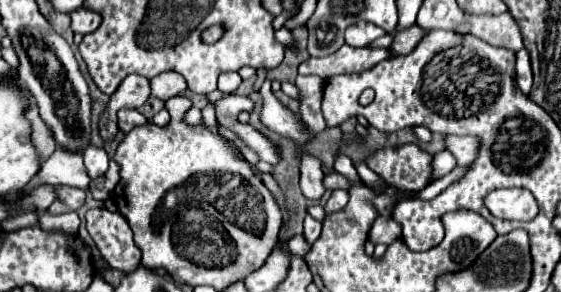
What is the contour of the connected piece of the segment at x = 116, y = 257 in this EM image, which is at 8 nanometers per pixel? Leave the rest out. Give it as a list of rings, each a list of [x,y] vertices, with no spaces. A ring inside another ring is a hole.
[[[100,207],[100,209],[90,209],[86,213],[86,229],[90,233],[90,237],[94,239],[96,247],[100,249],[100,255],[104,257],[104,261],[114,267],[120,269],[124,273],[132,271],[138,263],[140,263],[140,249],[136,249],[136,243],[132,239],[132,229],[128,225],[128,221],[118,215],[118,213],[110,213],[108,209]]]

